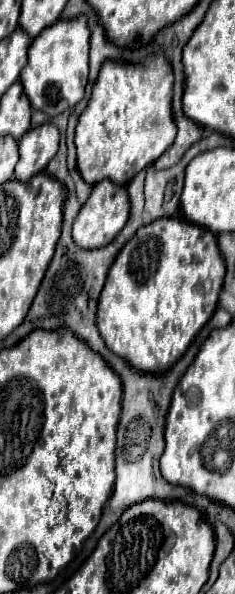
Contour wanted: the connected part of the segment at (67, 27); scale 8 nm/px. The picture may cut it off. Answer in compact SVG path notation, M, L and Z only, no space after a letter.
M86 17L58 19L32 41L28 63L22 69L20 79L34 109L56 117L66 109L72 109L84 97L84 87L88 83L88 49L90 29Z

